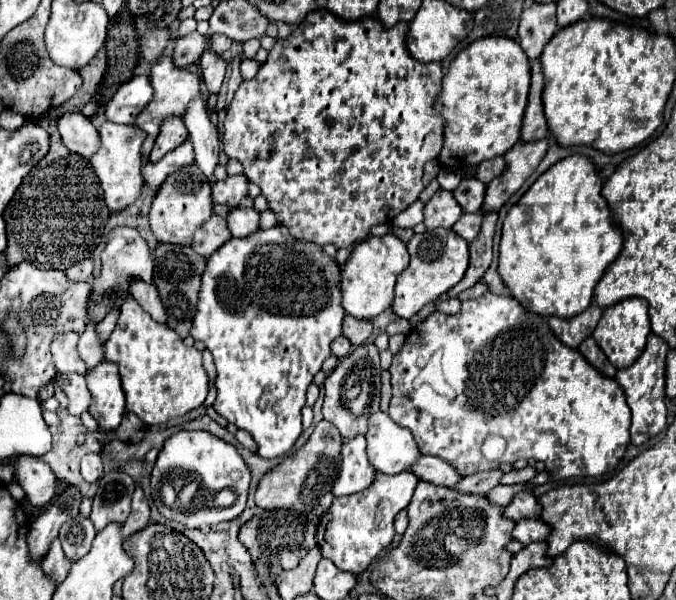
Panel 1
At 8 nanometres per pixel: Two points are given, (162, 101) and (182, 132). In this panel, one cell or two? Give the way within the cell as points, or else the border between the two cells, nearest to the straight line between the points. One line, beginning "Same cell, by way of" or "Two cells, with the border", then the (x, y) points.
Two cells, with the border (148, 161), (150, 153), (154, 148), (156, 139), (160, 134), (162, 123), (164, 123), (166, 119), (183, 118)

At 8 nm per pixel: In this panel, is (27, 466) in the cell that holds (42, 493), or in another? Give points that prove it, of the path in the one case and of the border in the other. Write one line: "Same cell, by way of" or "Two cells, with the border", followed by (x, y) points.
Same cell, by way of (32, 479)

